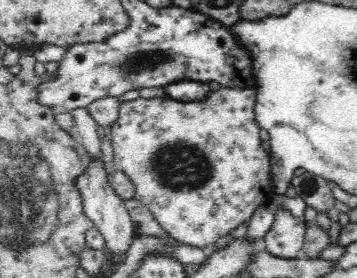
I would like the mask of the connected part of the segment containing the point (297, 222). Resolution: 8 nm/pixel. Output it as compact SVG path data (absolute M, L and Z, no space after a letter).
M279 212L277 220L263 237L265 250L282 259L296 259L303 248L309 225L302 217Z

